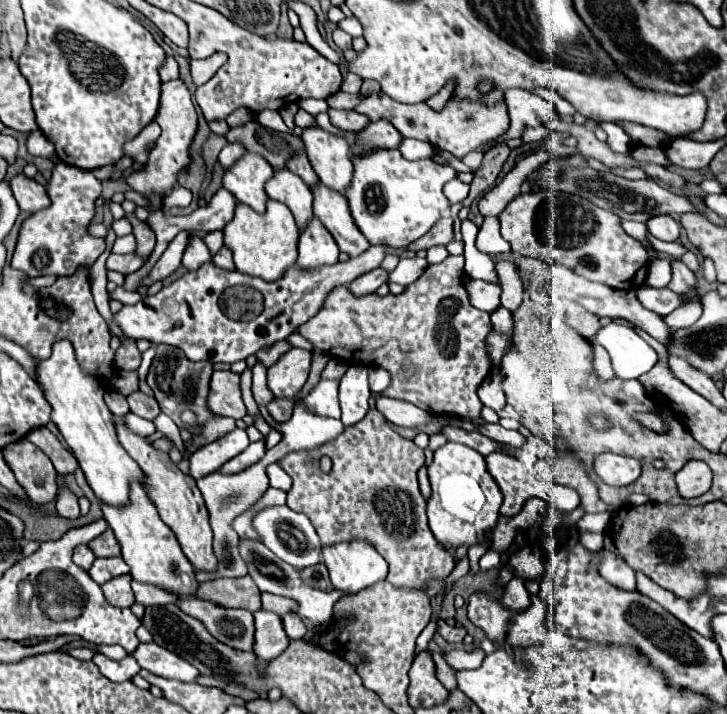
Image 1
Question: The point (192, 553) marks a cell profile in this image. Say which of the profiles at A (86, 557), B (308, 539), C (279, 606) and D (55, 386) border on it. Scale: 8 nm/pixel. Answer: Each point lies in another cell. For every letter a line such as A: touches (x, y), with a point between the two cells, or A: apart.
A: apart
B: apart
C: apart
D: touches (120, 442)

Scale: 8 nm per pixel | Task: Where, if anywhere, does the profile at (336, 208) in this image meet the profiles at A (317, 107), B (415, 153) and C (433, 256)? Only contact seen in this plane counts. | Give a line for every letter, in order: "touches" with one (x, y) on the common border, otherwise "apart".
A: apart
B: apart
C: apart

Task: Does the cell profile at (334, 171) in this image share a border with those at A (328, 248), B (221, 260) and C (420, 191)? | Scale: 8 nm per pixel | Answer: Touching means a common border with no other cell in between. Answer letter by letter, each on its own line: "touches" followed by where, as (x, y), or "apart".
A: apart
B: apart
C: touches (353, 173)

